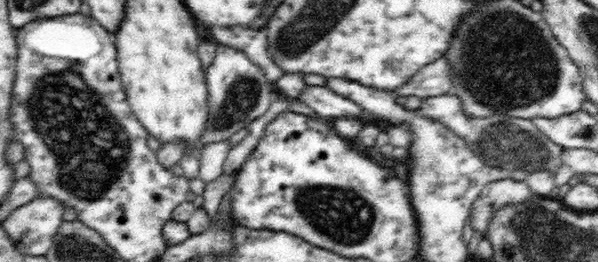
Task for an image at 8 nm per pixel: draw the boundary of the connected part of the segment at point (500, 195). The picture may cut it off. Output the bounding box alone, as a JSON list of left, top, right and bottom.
[471,178,532,237]

